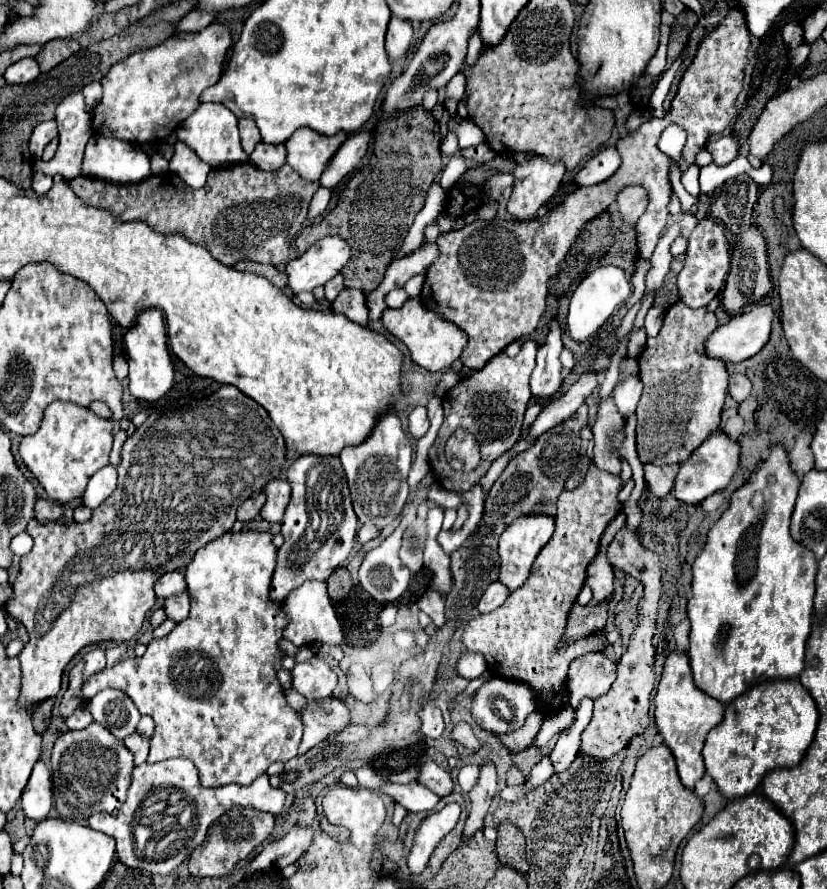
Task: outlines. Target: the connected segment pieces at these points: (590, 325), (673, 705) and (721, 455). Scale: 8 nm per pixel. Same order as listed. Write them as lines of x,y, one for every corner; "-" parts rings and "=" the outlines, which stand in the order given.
599,267
595,269
589,277
585,277
577,289
571,295
571,305
569,305
569,317
567,317
567,331
571,339
577,343
589,341
603,325
605,321
615,313
617,307
625,305
627,297
631,295
631,285
619,267
=
673,651
665,659
663,675
657,685
657,695
655,695
655,723
659,733
663,735
667,747
673,751
677,759
677,769
683,785
687,789
693,789
695,781
699,781
705,773
705,763
703,763
703,745
709,729
719,725
723,721
723,703
711,699
707,693
703,693
693,677
691,677
691,665
687,653
677,653
=
715,433
711,439
699,445
699,449
695,449
695,453
679,467
673,495
685,505
699,505
709,495
725,489
737,467
739,467
739,443
729,439
725,433

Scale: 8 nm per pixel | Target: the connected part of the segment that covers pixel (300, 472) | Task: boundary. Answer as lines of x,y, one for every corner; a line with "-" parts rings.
313,453
299,455
287,467
287,481
291,485
291,499
281,521
285,543
279,549
277,569
271,583
271,597
275,601
283,601
307,579
325,581
349,557
357,533
357,517
337,457
319,457

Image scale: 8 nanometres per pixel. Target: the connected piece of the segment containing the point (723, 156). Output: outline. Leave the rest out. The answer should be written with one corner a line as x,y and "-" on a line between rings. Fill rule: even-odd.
733,135
715,139
707,145
707,149
713,153
713,161
717,165
727,165
729,161
733,161
739,155
739,141

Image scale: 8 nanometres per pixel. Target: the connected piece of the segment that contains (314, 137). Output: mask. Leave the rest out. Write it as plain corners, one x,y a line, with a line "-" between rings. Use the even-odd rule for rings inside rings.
307,127
297,129
285,143
289,151
287,163
303,179
317,181
345,139
347,139
345,133
325,137

